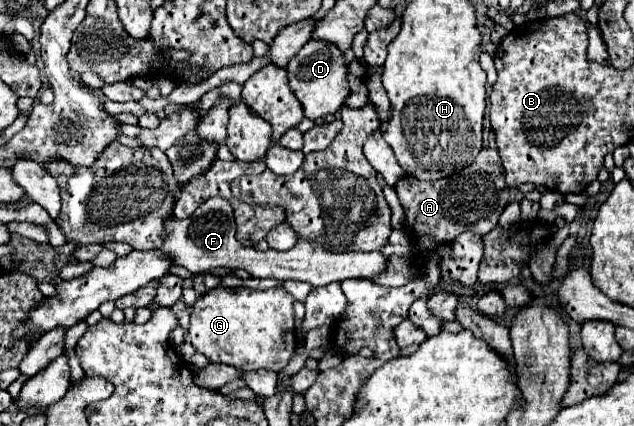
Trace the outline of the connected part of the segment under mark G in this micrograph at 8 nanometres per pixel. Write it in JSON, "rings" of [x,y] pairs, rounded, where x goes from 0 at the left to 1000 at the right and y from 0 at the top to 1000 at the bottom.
{"rings":[[[342,671],[330,681],[326,690],[314,695],[308,718],[301,723],[301,765],[295,779],[295,798],[323,831],[333,850],[342,854],[364,854],[380,869],[431,869],[443,873],[456,840],[462,836],[468,817],[468,793],[465,793],[465,765],[462,765],[462,695],[450,685],[446,676],[427,676],[418,685],[396,681],[396,676],[355,676]]]}

